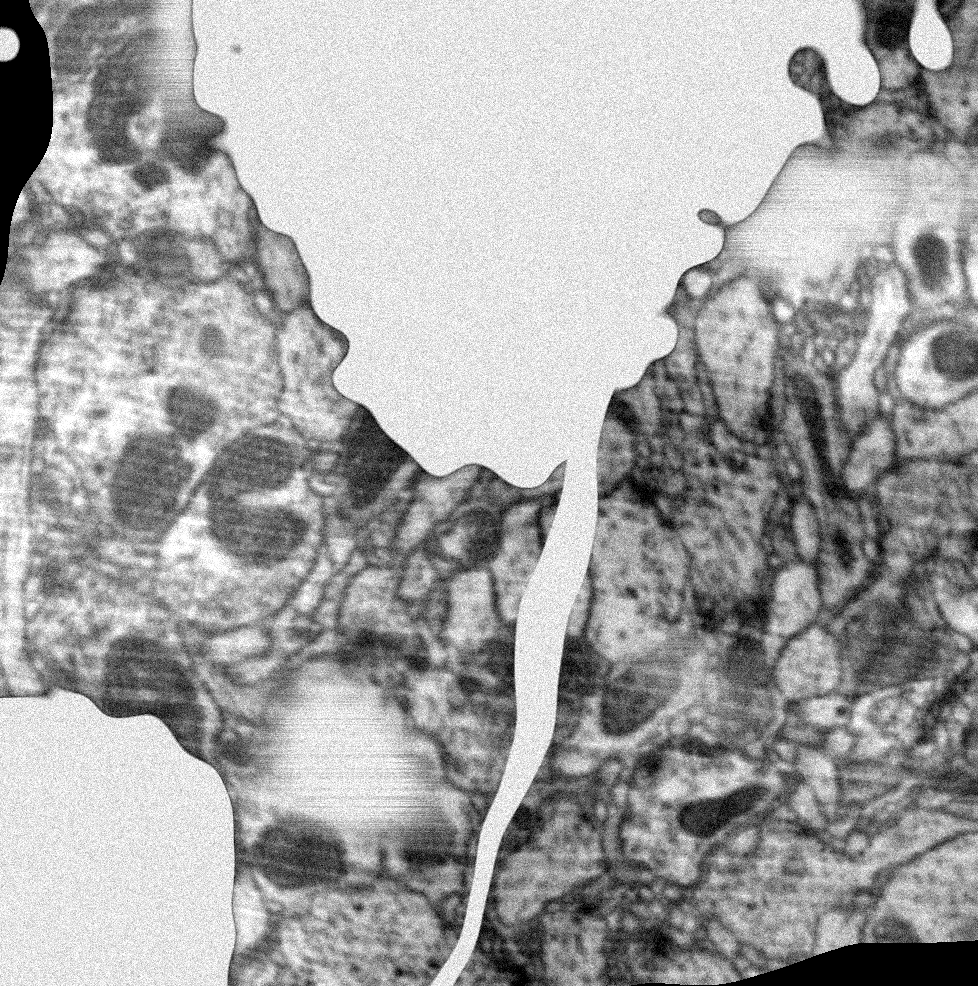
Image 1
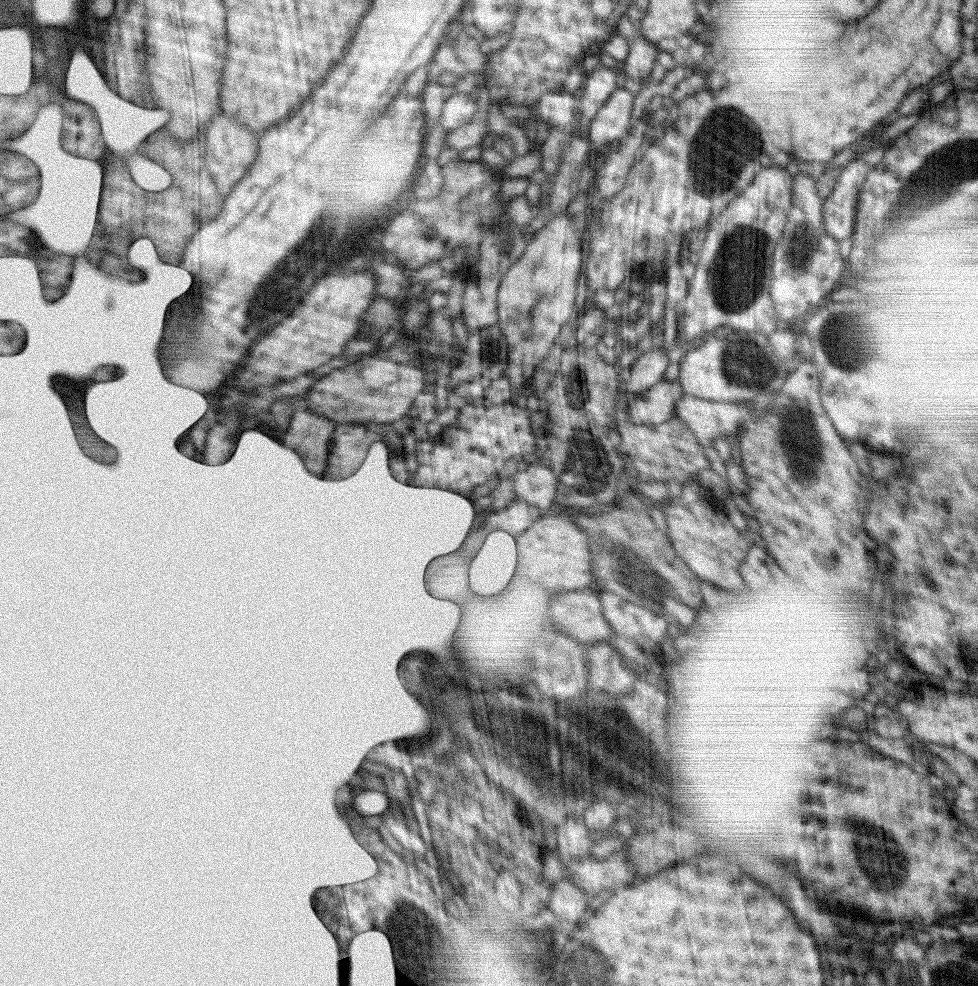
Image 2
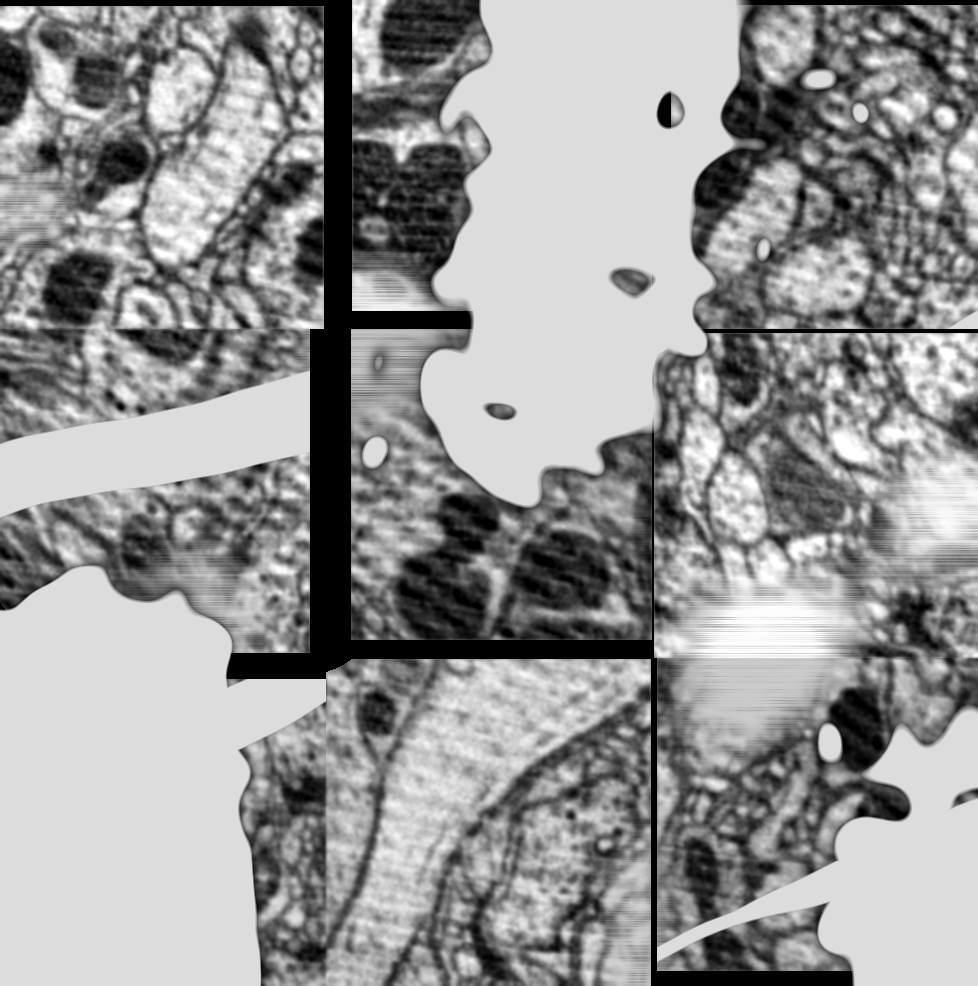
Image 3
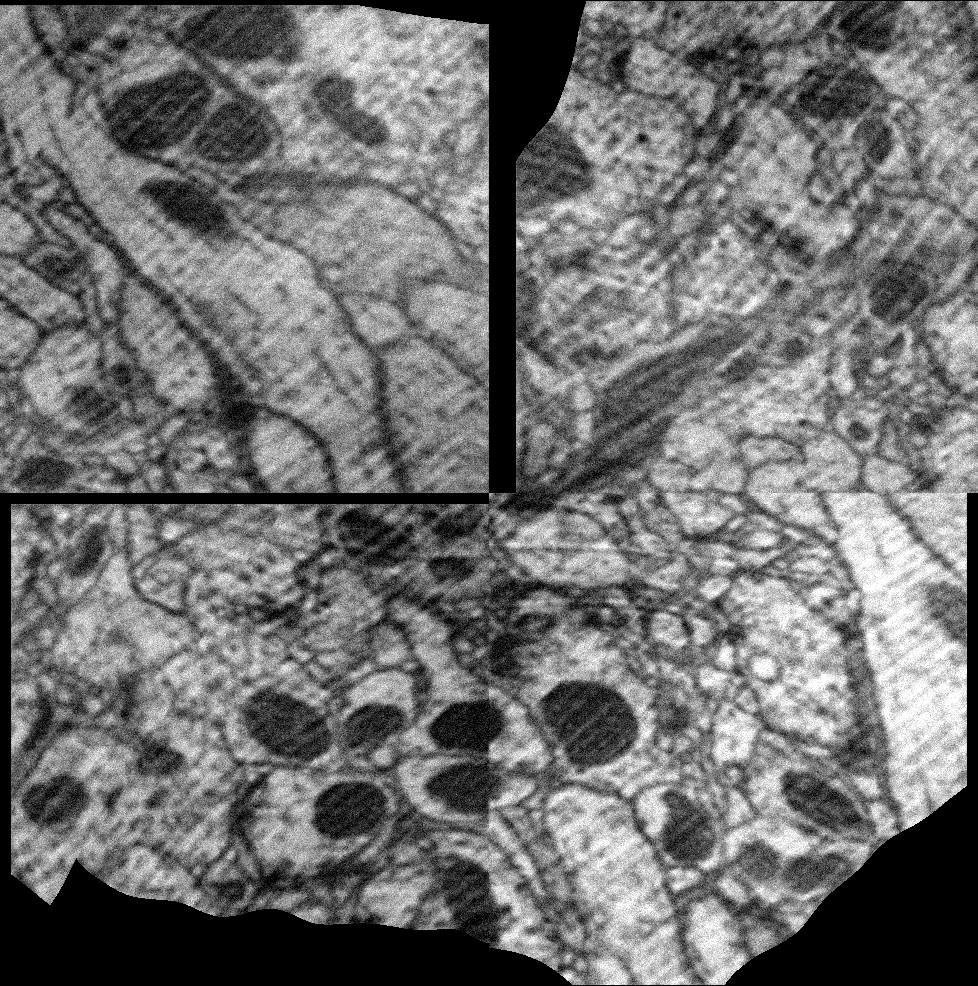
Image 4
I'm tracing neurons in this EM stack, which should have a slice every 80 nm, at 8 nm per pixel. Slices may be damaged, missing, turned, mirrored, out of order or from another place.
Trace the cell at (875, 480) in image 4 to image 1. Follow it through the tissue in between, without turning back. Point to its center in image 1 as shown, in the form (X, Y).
(804, 524)

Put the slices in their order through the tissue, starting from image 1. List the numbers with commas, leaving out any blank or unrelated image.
1, 3, 2, 4

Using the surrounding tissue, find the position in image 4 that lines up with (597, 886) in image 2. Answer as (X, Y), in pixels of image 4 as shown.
(538, 395)

